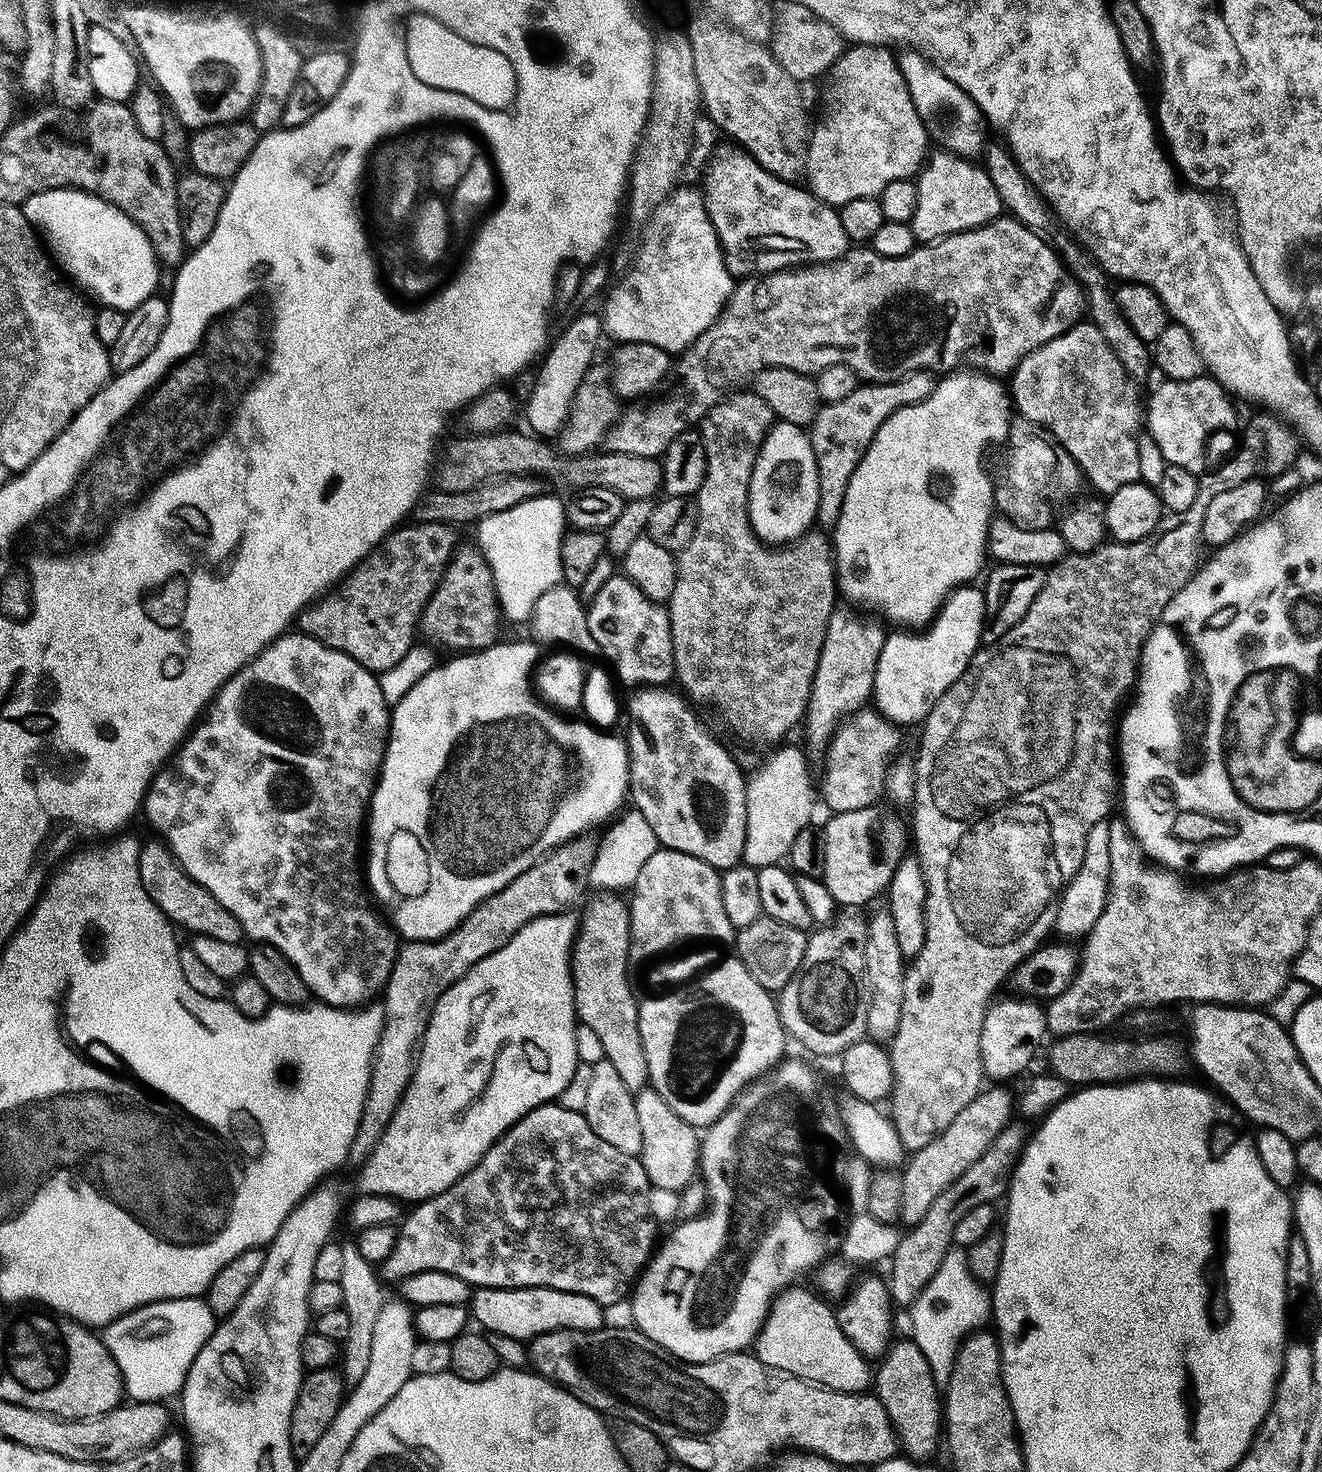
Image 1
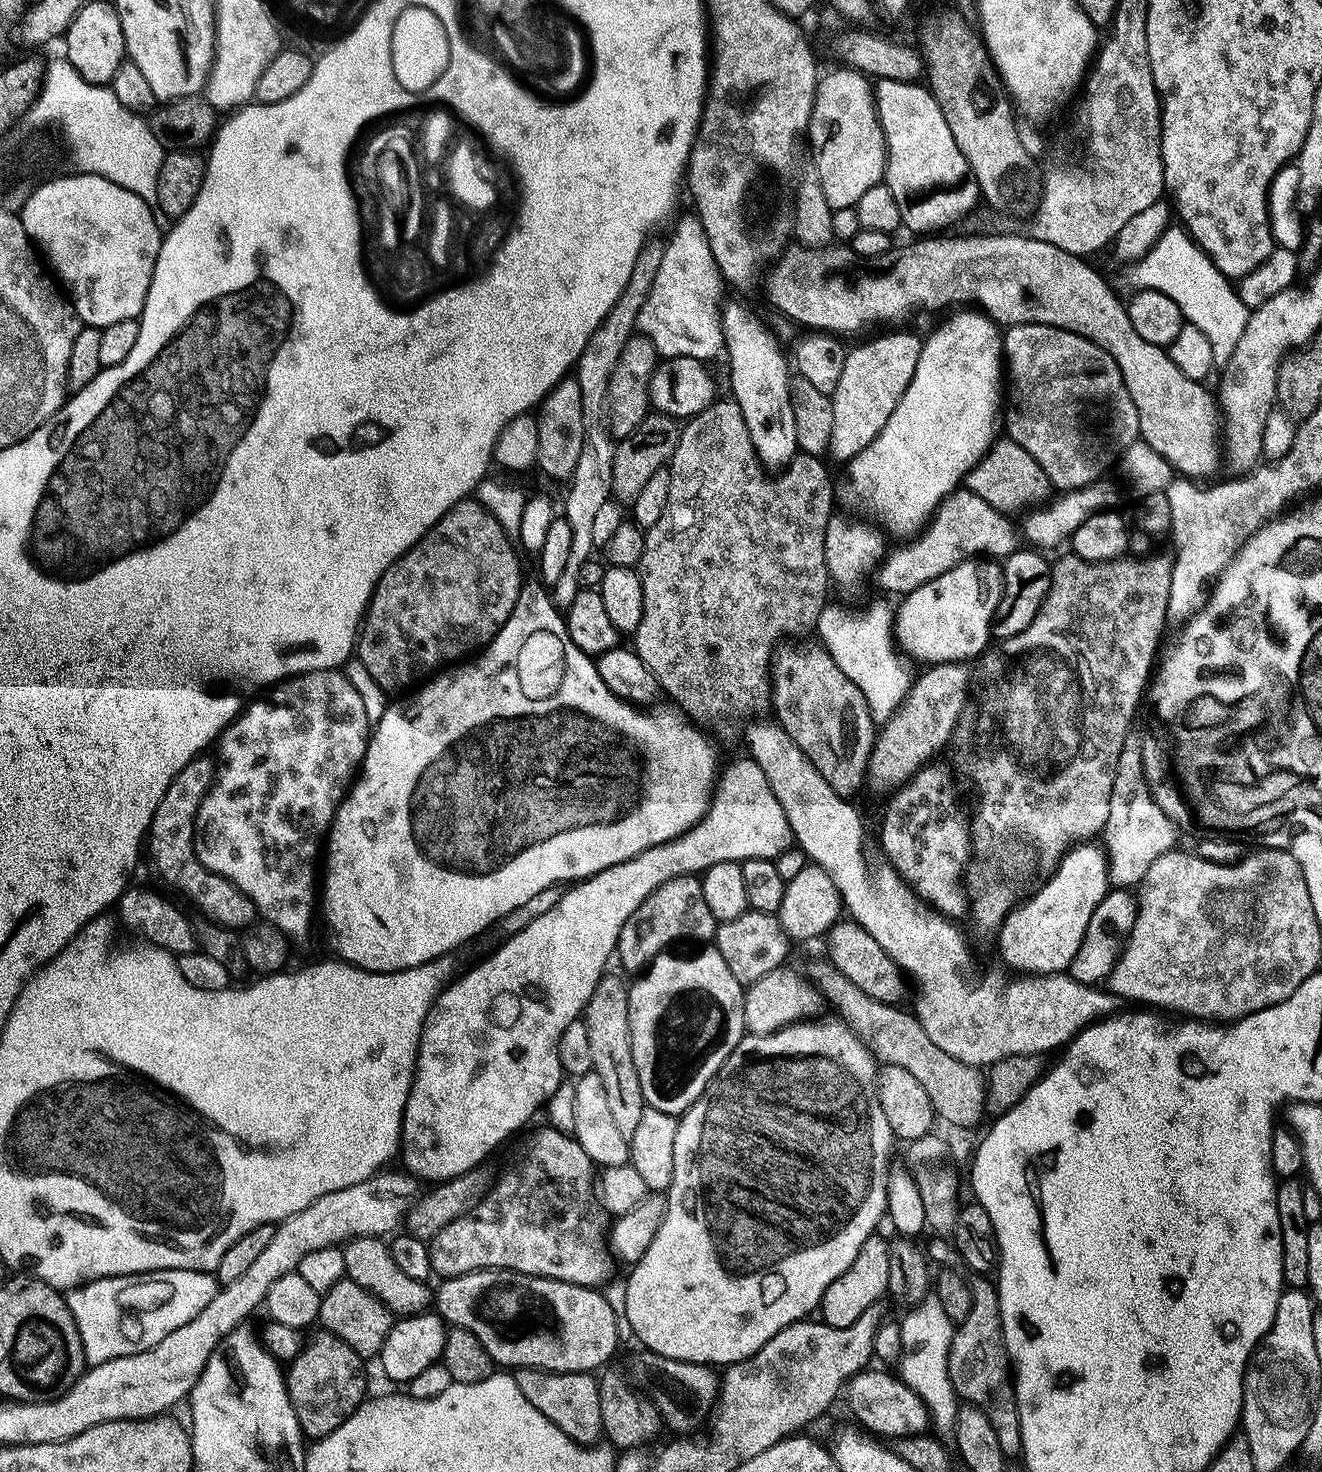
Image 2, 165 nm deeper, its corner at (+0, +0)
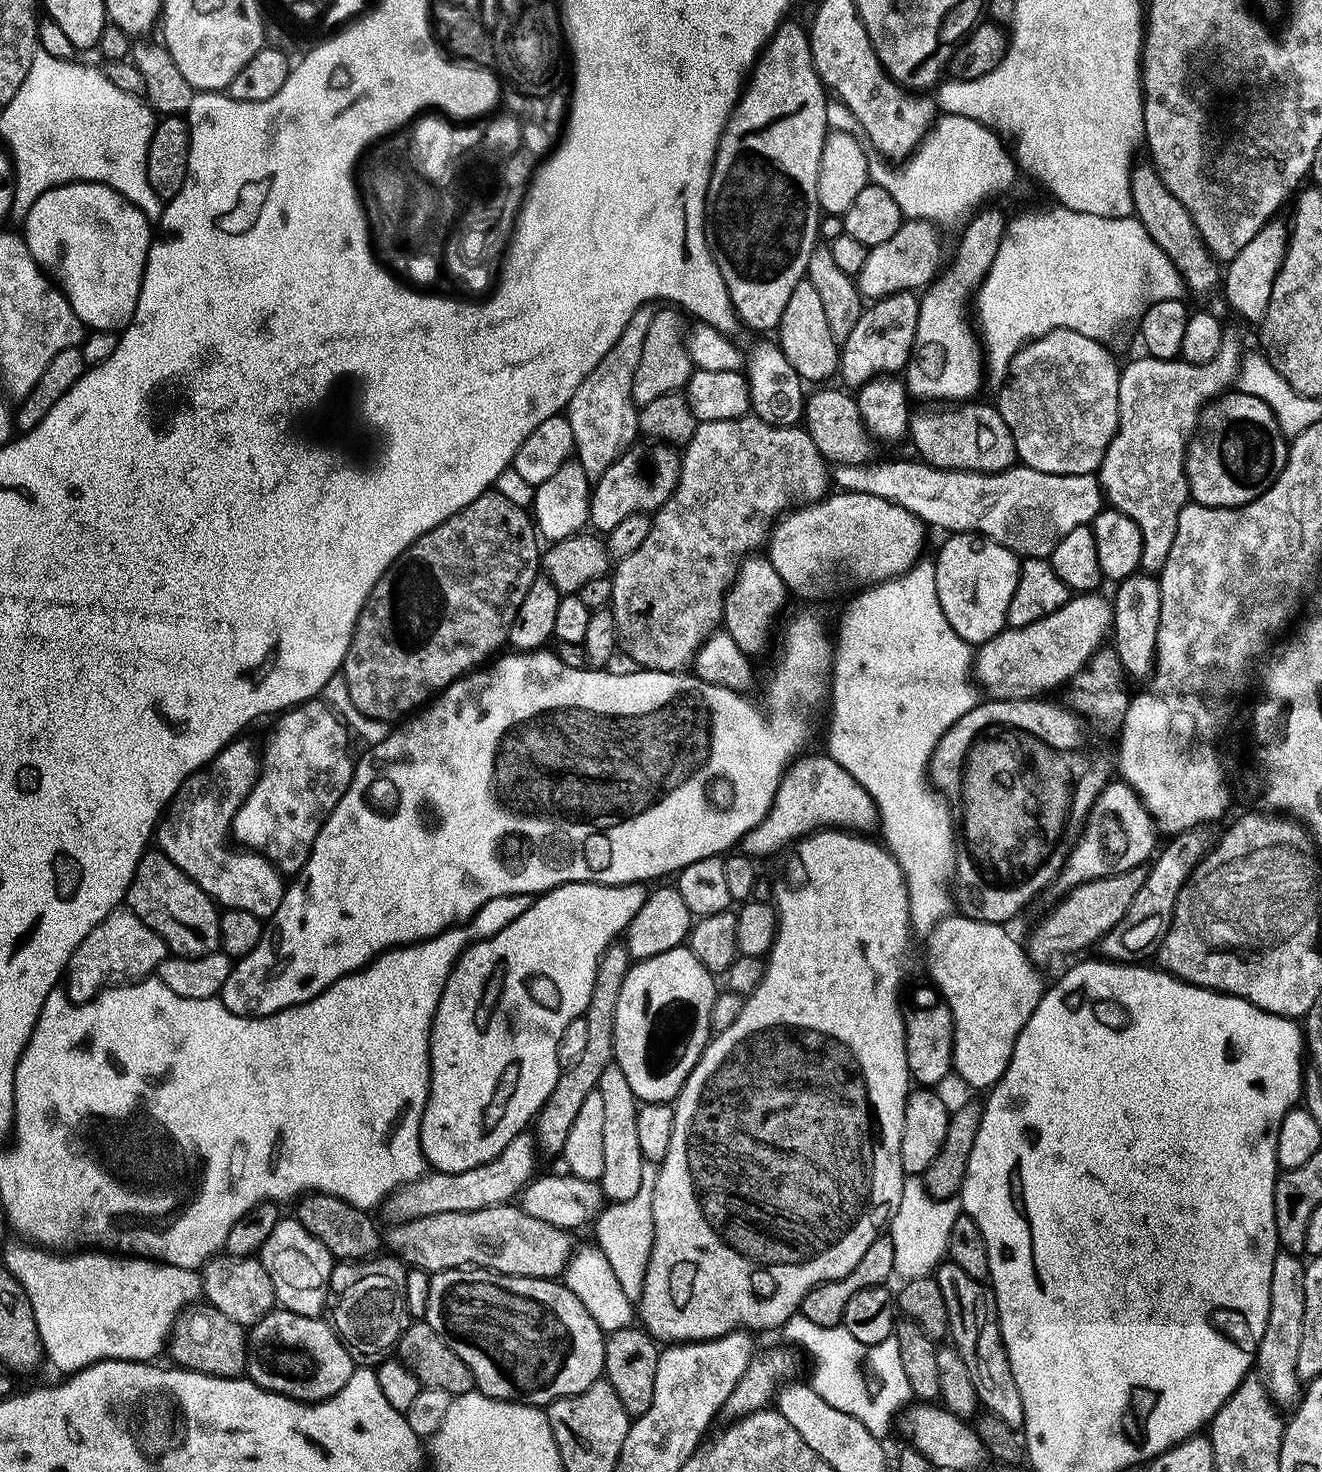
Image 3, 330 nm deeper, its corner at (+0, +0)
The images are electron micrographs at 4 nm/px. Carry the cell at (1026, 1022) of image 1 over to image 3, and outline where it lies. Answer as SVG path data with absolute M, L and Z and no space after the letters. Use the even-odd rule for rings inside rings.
M1113 779L1101 790L1099 798L1088 812L1087 821L1075 837L1060 875L1054 881L1055 887L1069 890L1082 883L1138 867L1157 851L1156 836L1158 829L1138 794L1123 779Z

